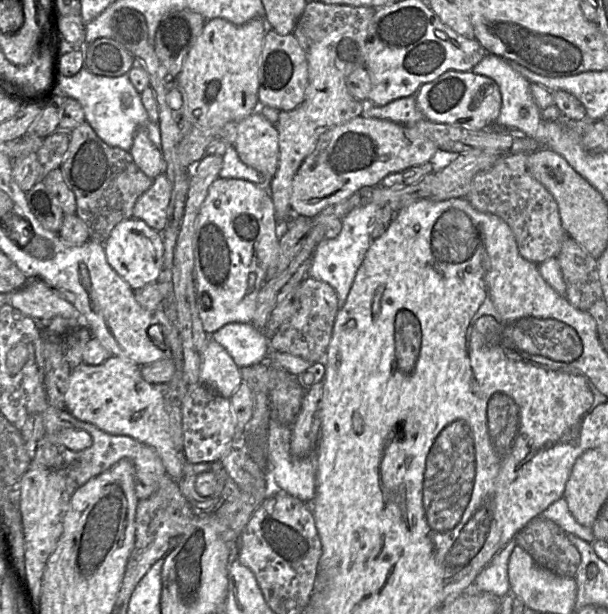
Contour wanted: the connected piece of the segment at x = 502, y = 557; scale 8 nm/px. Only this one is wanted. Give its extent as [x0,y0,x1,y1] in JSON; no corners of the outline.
[474,534,518,598]

